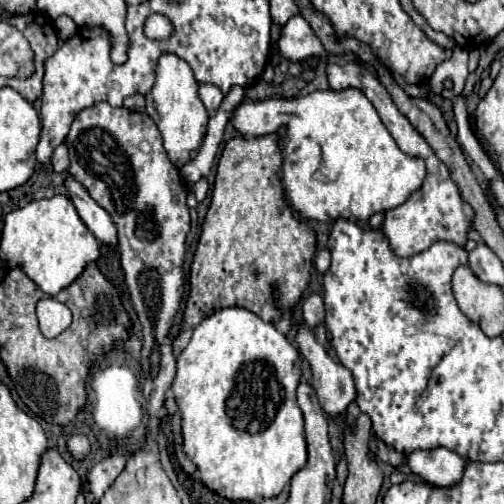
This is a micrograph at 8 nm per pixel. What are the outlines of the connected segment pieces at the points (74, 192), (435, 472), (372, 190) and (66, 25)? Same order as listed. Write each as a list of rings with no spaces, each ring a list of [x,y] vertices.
[[[69,176],[65,182],[68,197],[72,199],[80,219],[86,223],[86,227],[94,233],[94,237],[104,243],[104,245],[118,245],[118,231],[116,225],[112,223],[110,215],[86,193],[86,189],[78,183],[72,176]]]
[[[438,447],[432,451],[414,451],[408,455],[412,473],[420,475],[436,487],[452,487],[460,483],[466,461],[450,449]]]
[[[348,87],[342,91],[314,91],[292,101],[284,101],[284,98],[271,98],[256,103],[242,101],[232,109],[230,123],[240,135],[255,137],[286,127],[282,183],[292,207],[304,219],[336,221],[338,217],[344,217],[354,221],[368,220],[378,211],[388,211],[402,205],[408,195],[422,185],[426,175],[424,161],[400,151],[400,147],[380,121],[376,109],[360,89]]]
[[[62,15],[62,17],[58,17],[56,21],[54,21],[54,29],[56,29],[56,33],[58,33],[58,39],[60,41],[66,41],[68,37],[72,37],[74,33],[76,33],[76,25],[74,25],[74,21],[70,19],[70,17],[66,17],[66,15]]]

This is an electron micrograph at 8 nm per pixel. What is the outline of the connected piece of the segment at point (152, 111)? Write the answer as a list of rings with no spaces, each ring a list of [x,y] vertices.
[[[162,55],[158,59],[156,83],[154,83],[152,91],[146,95],[146,111],[156,121],[158,129],[162,133],[164,149],[166,149],[170,161],[178,169],[182,169],[200,149],[200,143],[206,135],[206,125],[208,125],[208,113],[204,109],[202,101],[198,99],[198,83],[186,61],[178,59],[176,55]]]

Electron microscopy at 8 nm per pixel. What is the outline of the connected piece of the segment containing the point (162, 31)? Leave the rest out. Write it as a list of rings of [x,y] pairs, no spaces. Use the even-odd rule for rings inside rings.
[[[150,15],[148,21],[146,21],[146,25],[144,25],[144,33],[146,33],[146,37],[166,39],[166,37],[172,35],[172,25],[162,15]]]

